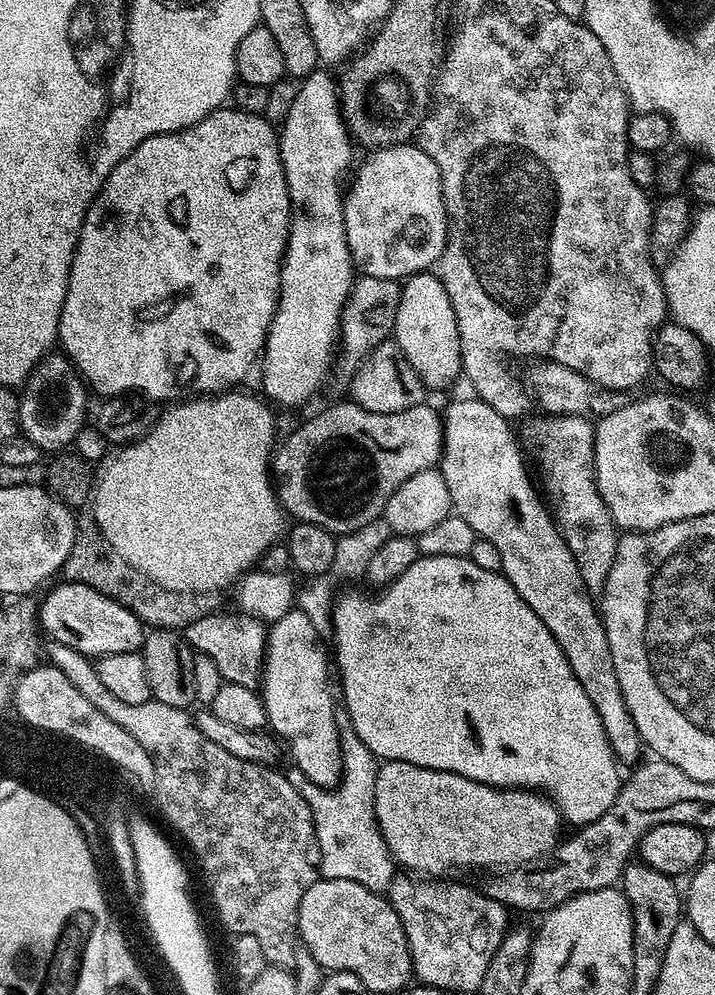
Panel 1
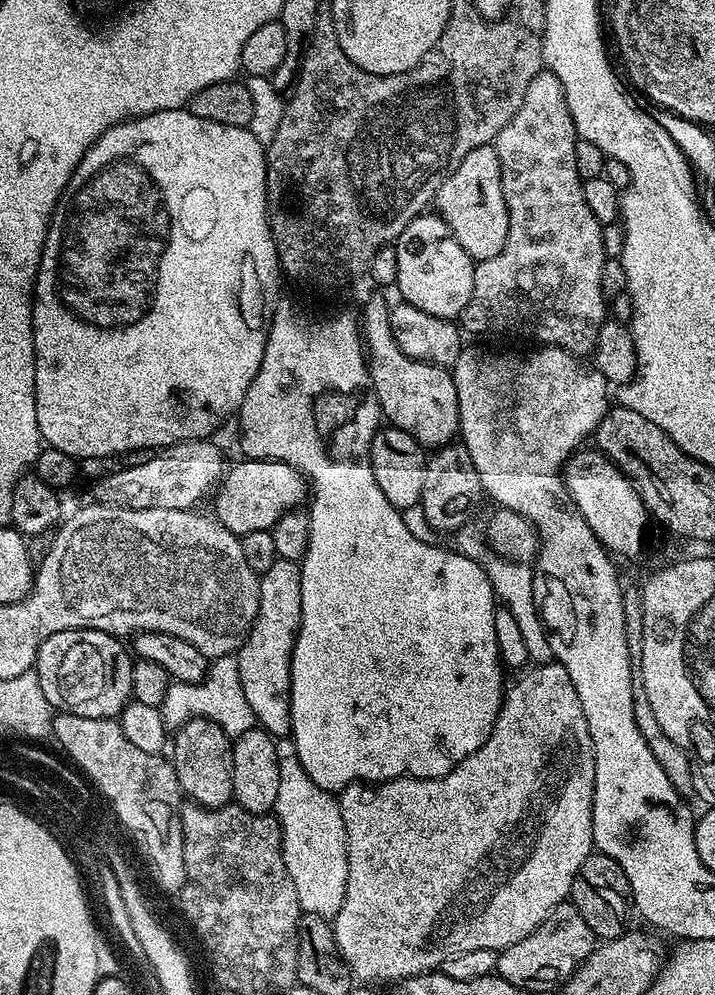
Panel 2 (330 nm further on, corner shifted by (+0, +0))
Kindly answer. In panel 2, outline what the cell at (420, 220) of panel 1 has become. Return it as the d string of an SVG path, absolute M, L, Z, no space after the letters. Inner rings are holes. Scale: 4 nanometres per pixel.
M492 144L478 146L462 158L460 165L436 191L434 208L450 226L458 246L462 246L473 261L489 260L498 254L498 250L502 250L508 233L508 211L506 198L502 194L498 154Z

